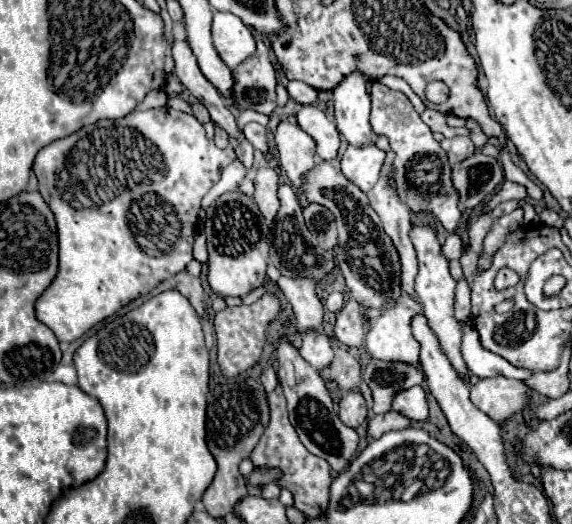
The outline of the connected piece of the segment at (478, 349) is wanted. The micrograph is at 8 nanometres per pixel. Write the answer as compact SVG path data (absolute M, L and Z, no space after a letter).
M465 322L463 326L463 342L461 342L461 352L467 362L467 368L471 374L477 378L491 378L491 376L505 376L505 378L529 378L529 370L521 370L511 366L505 358L485 350L479 342L477 330L473 328L473 322Z

